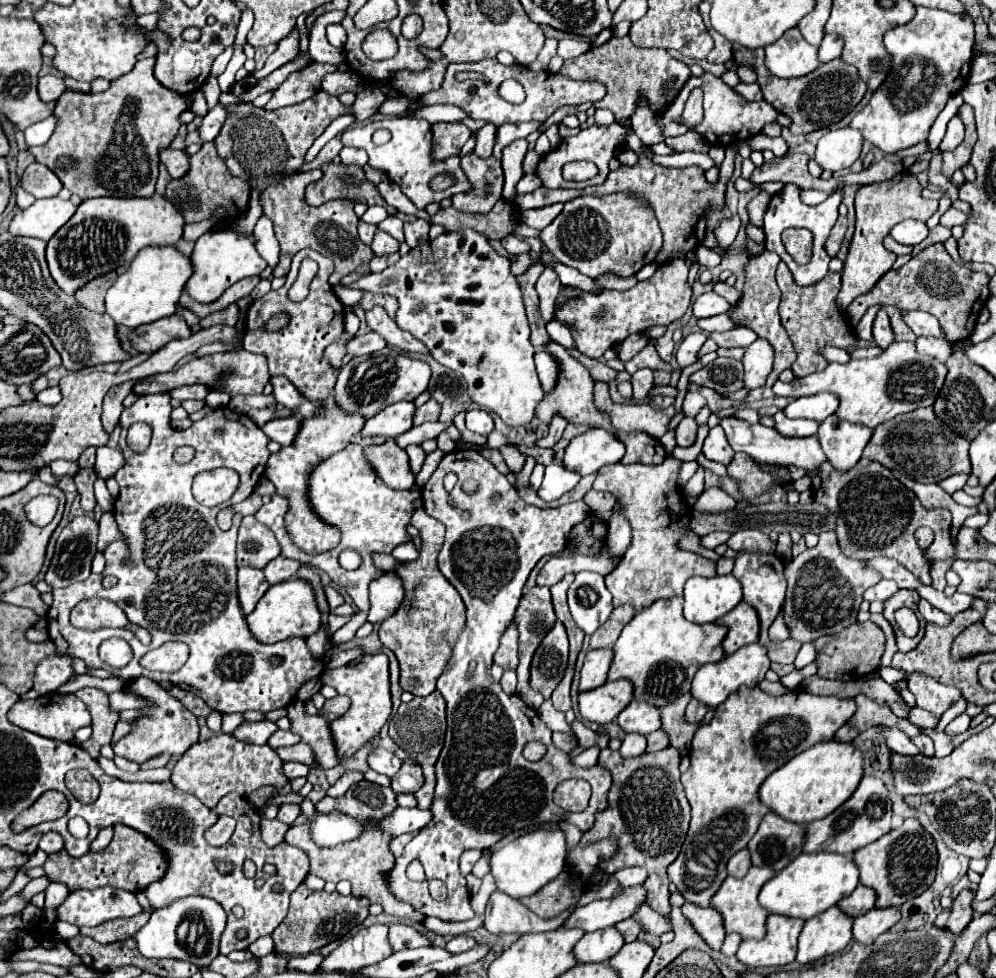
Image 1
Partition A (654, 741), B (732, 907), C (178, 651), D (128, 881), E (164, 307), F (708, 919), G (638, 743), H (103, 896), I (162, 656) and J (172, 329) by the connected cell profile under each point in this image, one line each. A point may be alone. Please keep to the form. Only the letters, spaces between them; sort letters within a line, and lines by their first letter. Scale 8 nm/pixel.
A
B
C I
D
E
F
G
H
J

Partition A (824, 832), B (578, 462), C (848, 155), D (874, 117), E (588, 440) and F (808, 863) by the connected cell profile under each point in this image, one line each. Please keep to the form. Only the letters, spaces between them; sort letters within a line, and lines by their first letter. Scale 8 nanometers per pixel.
A
B E
C
D
F

